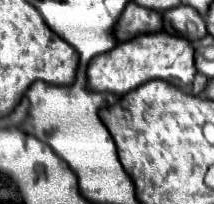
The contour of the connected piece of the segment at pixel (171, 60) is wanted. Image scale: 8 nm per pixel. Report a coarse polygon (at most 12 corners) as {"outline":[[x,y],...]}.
{"outline":[[169,32],[135,36],[93,58],[97,92],[125,96],[165,80],[189,90],[195,48]]}

